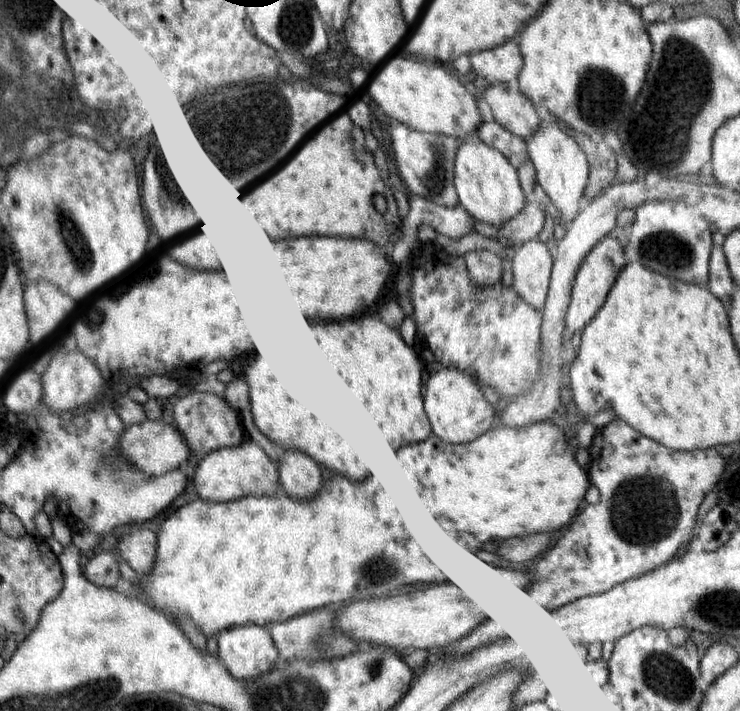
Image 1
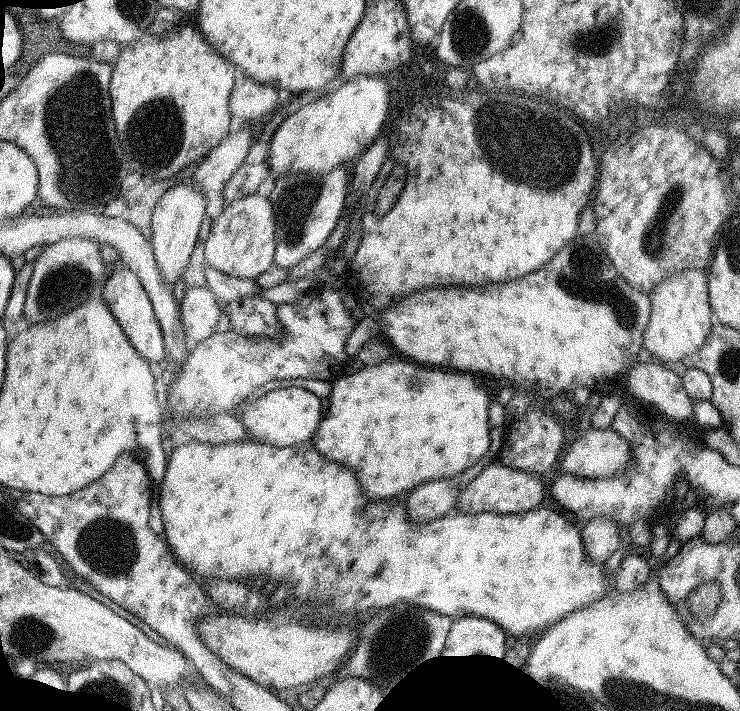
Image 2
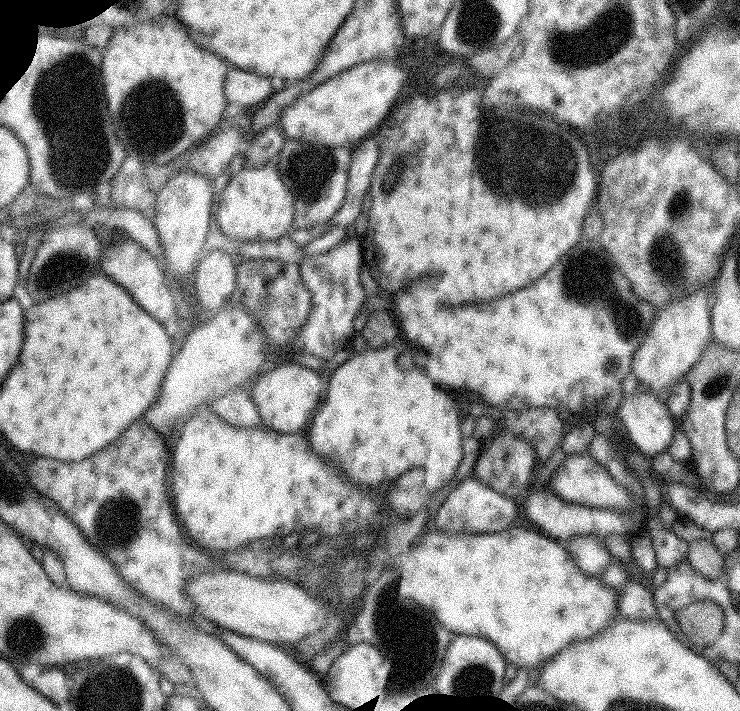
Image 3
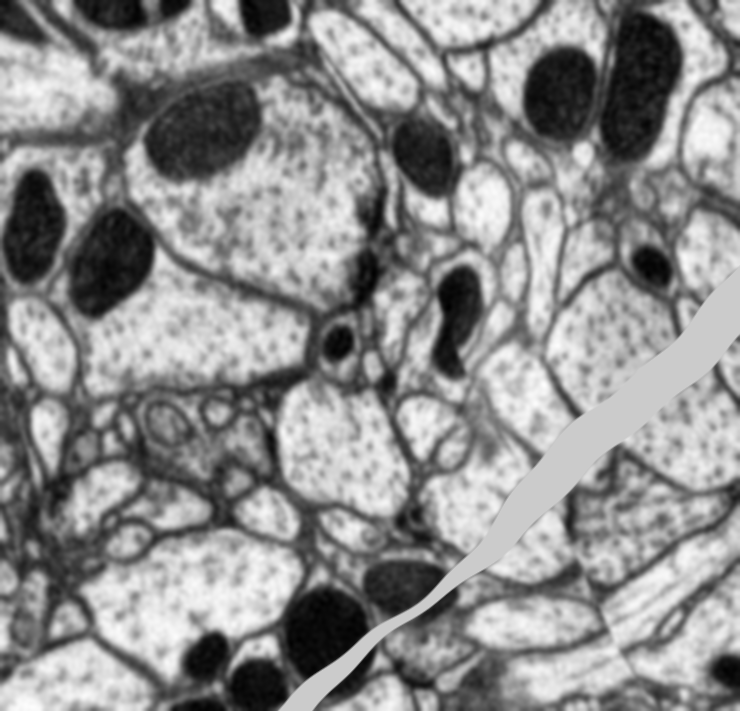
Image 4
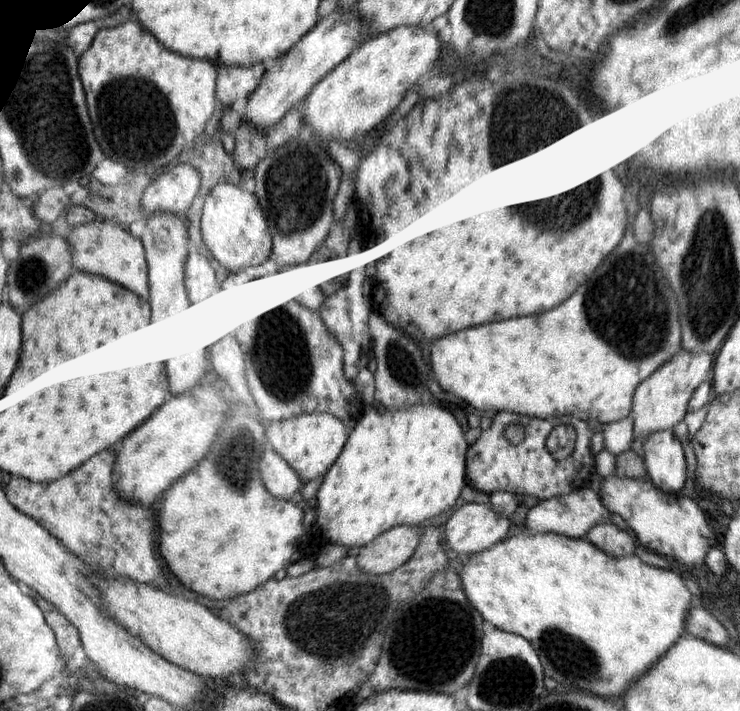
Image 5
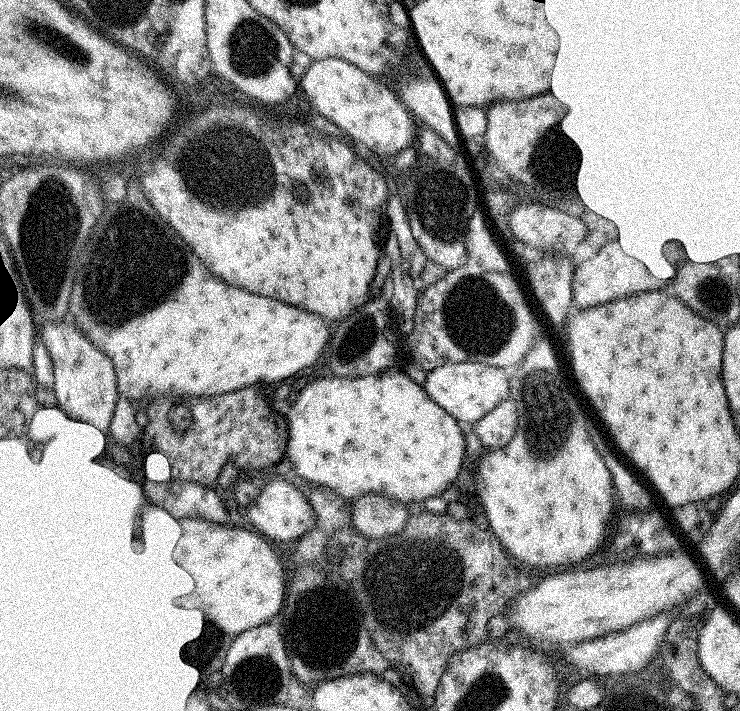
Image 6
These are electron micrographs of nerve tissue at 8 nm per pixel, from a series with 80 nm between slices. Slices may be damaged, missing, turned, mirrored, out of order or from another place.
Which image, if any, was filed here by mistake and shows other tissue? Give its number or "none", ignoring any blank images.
none

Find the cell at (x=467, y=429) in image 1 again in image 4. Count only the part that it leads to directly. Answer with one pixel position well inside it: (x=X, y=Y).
(x=423, y=424)

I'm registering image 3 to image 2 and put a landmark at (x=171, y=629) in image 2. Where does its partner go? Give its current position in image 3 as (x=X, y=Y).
(x=180, y=605)

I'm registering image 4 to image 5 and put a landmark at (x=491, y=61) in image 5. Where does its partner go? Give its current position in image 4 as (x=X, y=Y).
(x=257, y=63)

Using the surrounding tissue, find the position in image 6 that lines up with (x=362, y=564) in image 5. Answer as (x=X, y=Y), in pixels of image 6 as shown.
(x=399, y=523)

